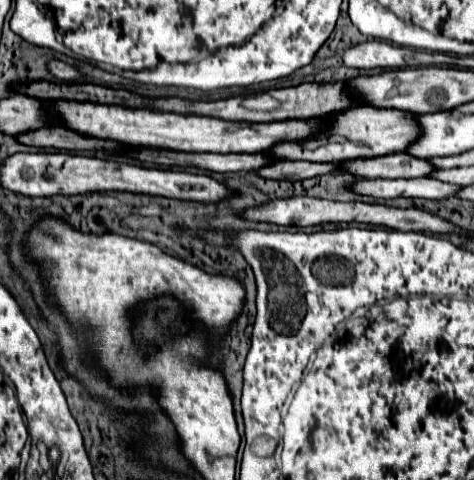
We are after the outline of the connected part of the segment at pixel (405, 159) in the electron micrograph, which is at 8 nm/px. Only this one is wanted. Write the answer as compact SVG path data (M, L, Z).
M391 153L377 159L359 159L359 161L345 161L343 171L365 179L399 179L399 177L427 177L435 169L429 159L419 159L409 153Z

